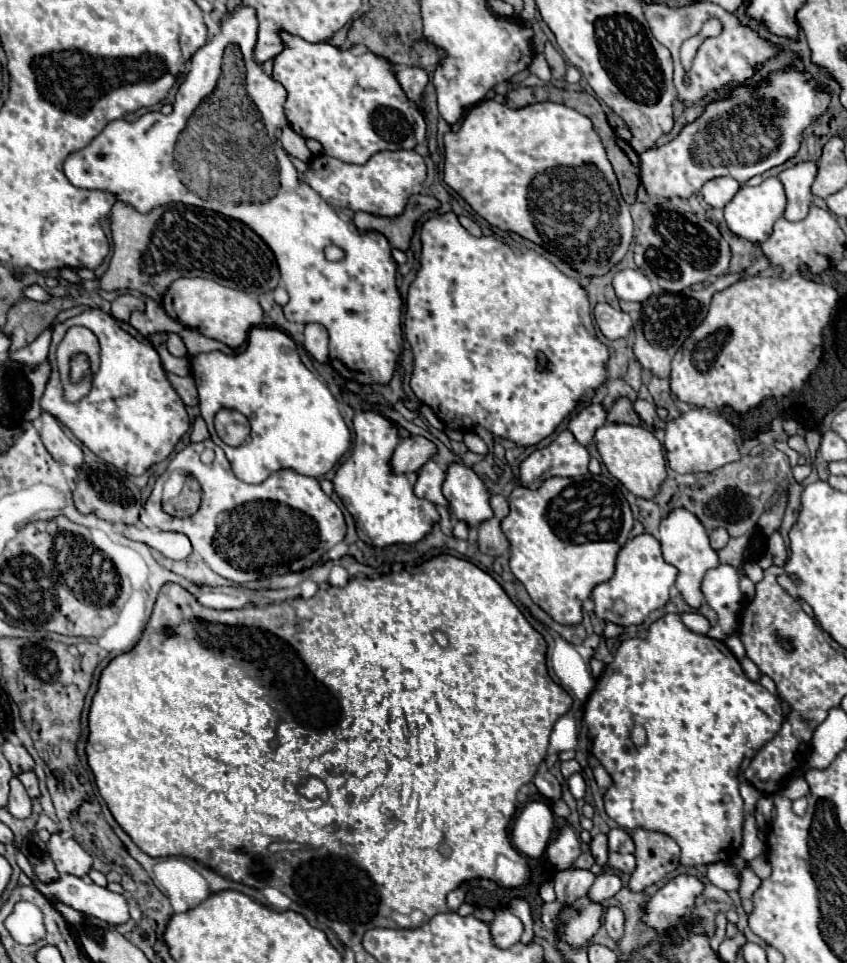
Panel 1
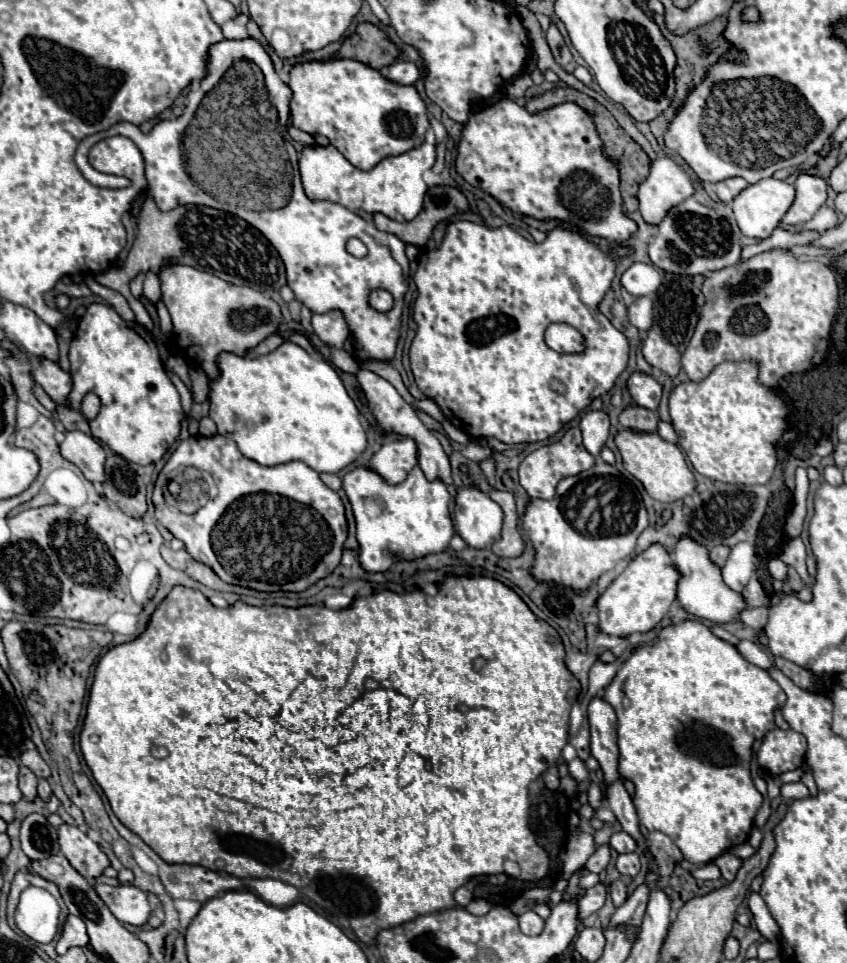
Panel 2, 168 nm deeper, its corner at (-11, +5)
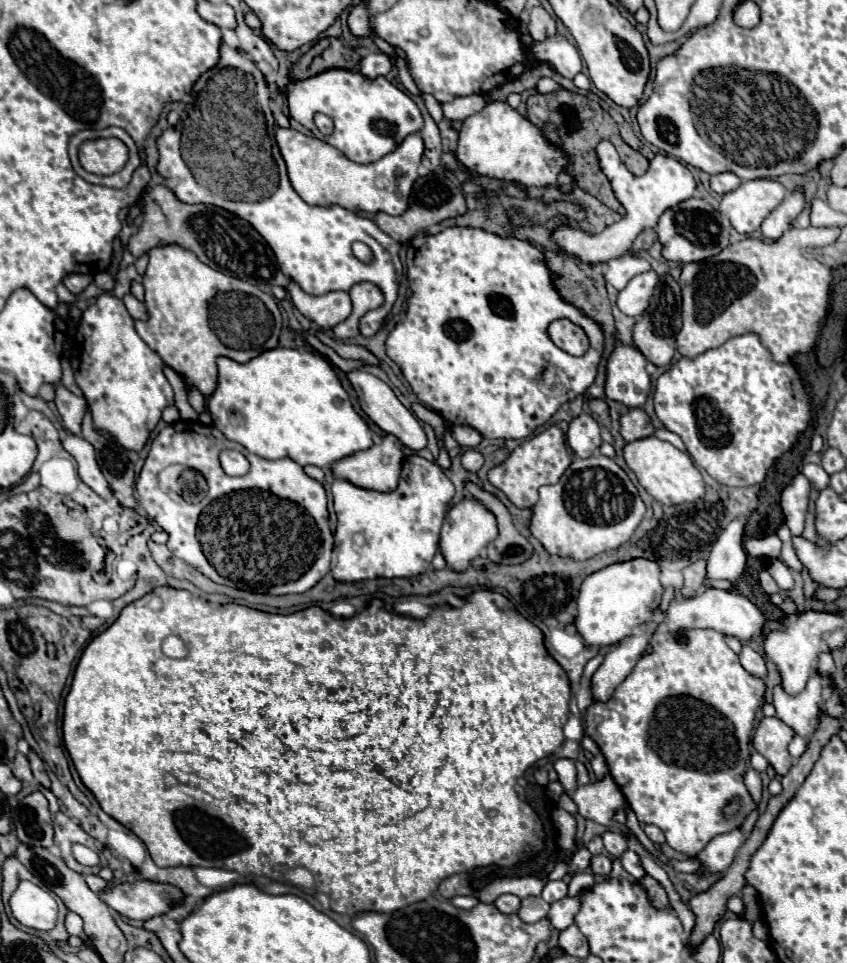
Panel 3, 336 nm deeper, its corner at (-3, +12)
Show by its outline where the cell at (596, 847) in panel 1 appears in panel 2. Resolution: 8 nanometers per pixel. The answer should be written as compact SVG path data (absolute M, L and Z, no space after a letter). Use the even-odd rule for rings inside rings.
M600 846L586 862L586 870L590 872L602 872L606 868L606 864L610 862L610 846Z

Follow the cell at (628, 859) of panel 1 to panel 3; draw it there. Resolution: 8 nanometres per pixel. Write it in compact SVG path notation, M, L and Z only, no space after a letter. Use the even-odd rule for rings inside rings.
M626 849L626 851L620 855L620 861L622 861L622 867L624 867L632 877L636 877L636 879L644 877L644 867L642 867L642 863L640 863L640 857L638 857L634 851Z

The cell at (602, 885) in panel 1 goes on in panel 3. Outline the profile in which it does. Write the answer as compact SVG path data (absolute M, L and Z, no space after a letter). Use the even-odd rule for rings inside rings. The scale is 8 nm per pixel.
M578 893L578 895L574 895L574 897L566 895L564 899L552 903L550 913L548 913L548 919L550 919L552 927L558 929L558 931L570 927L570 925L574 923L574 915L580 911L580 901L582 901L582 897L580 897L580 893Z

